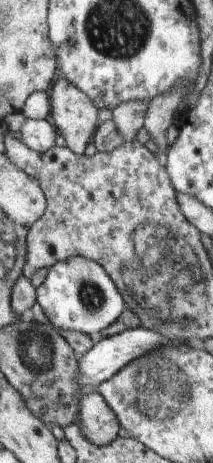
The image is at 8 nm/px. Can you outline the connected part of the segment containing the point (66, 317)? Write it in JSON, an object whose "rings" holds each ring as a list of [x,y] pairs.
{"rings":[[[82,255],[56,261],[48,268],[46,279],[35,290],[35,301],[42,307],[50,324],[56,329],[86,333],[94,344],[103,338],[103,331],[115,324],[130,307],[128,297],[112,281],[107,270],[96,260]]]}

